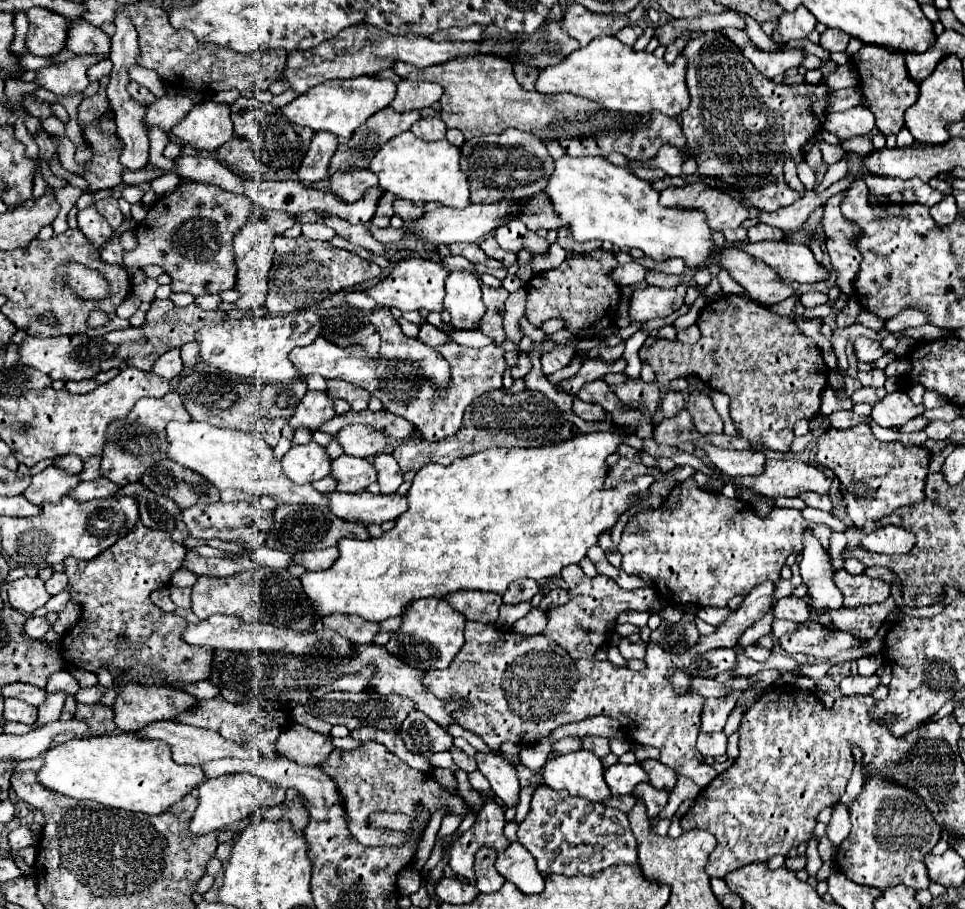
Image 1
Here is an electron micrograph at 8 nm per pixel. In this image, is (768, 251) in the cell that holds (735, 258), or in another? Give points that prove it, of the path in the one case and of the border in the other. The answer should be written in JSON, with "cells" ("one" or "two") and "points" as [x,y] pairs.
{"cells":"two","points":[[738,248],[751,254],[754,258],[763,260],[771,269],[778,273],[778,276],[784,282],[794,285]]}

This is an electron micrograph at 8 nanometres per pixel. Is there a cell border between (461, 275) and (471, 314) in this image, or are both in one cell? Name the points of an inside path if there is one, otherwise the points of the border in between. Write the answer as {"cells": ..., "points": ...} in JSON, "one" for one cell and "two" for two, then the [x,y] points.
{"cells":"one","points":[[464,295]]}

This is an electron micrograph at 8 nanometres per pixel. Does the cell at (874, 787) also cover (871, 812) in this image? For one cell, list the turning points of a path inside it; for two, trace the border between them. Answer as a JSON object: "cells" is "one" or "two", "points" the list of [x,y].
{"cells":"one","points":[[869,800]]}

